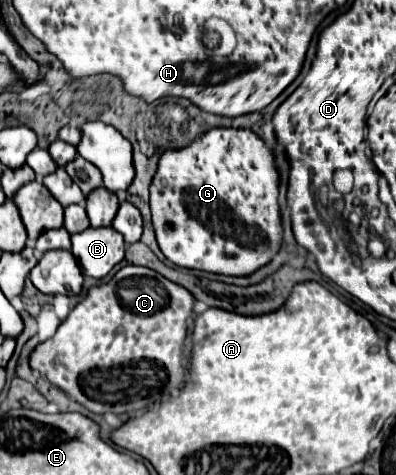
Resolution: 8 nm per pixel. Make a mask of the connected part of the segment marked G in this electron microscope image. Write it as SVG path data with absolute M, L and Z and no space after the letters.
M211 127L211 129L207 129L207 133L195 137L195 141L191 145L181 147L181 149L167 149L161 155L161 159L159 159L159 169L157 169L155 177L153 177L151 197L149 197L151 217L153 217L153 227L155 227L159 249L177 267L201 269L201 271L209 271L209 273L217 273L217 275L247 277L247 275L255 273L257 269L261 269L263 265L267 265L279 253L279 249L281 249L281 243L283 243L283 223L281 223L281 209L279 209L279 201L277 199L279 199L279 171L275 167L273 151L265 145L265 141L261 141L259 135L255 135L251 129Z

